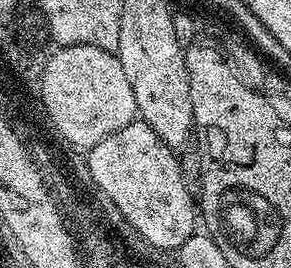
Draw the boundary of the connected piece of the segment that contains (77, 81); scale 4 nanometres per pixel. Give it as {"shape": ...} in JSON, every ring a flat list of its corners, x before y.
{"shape":[[64,45,58,56,49,60,45,78,46,104,58,128,66,133,70,140,79,145,92,147,100,143,108,135,120,131,125,125,130,125,139,116,136,98,132,93,132,86,124,75,124,70,117,56,111,50,92,47,91,45]]}

